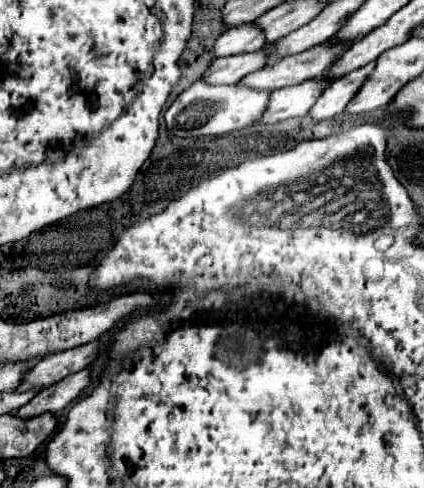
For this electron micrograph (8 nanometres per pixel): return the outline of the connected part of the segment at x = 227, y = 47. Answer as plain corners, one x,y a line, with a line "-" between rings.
240,24
238,28
230,28
218,36
214,42
214,56
224,58
224,56
234,56
234,54
244,54
244,52
256,52
262,48
266,40
262,38
262,32
252,26
252,24

